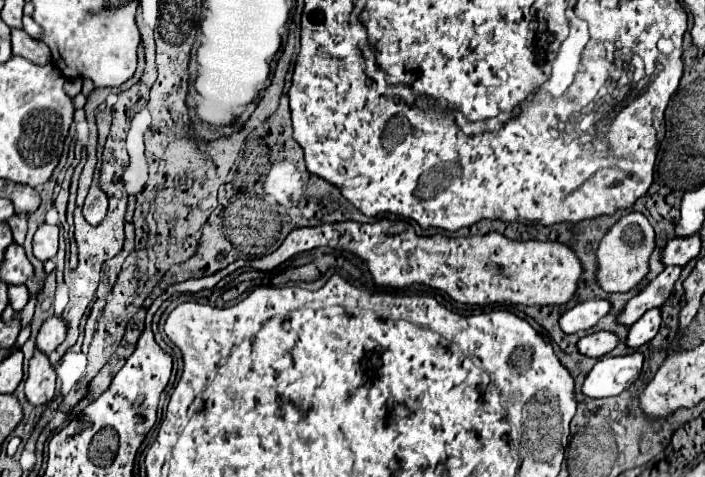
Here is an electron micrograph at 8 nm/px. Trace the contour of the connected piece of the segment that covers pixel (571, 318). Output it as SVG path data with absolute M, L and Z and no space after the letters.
M585 300L577 306L565 310L559 316L559 326L565 334L577 334L583 330L589 330L611 310L611 304L607 300Z

